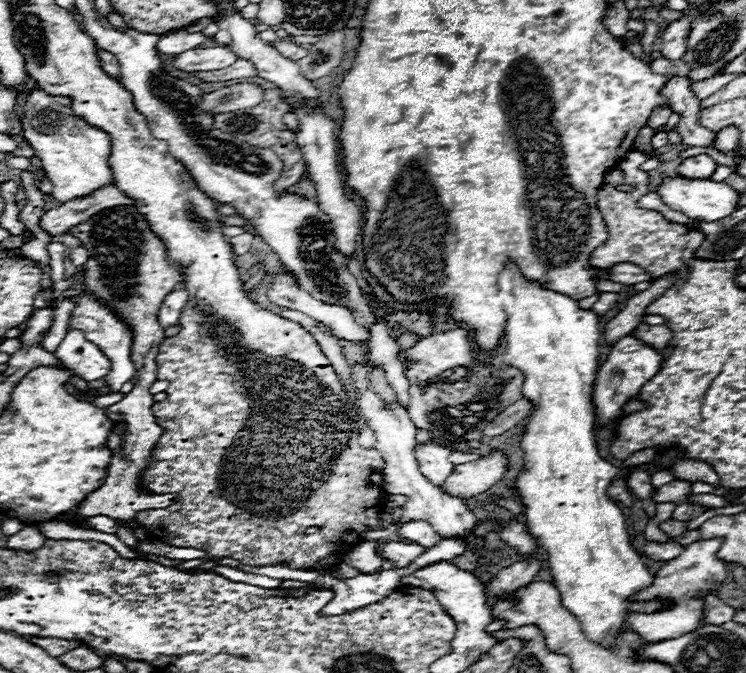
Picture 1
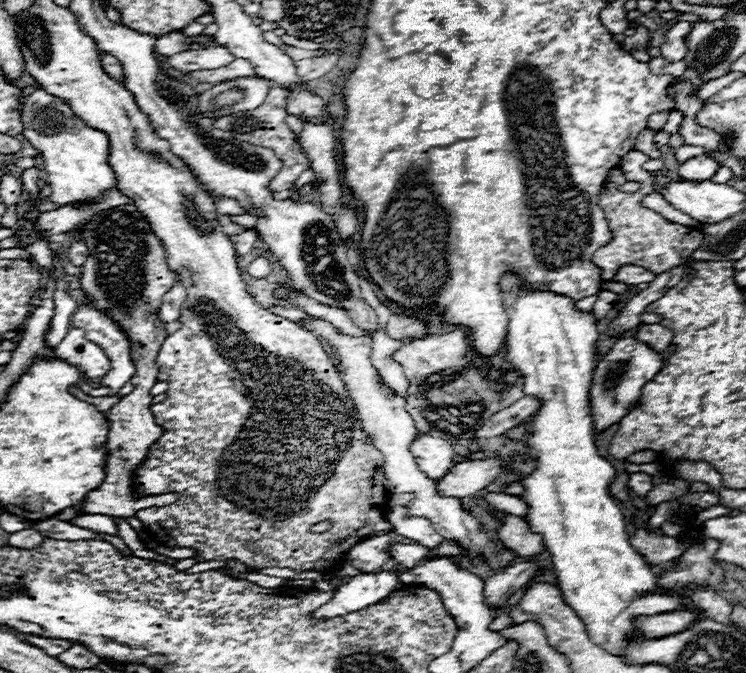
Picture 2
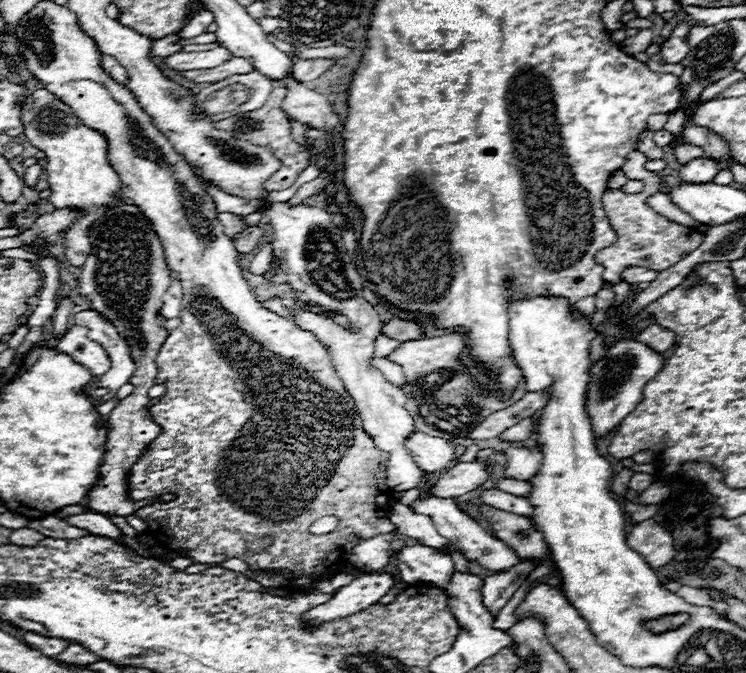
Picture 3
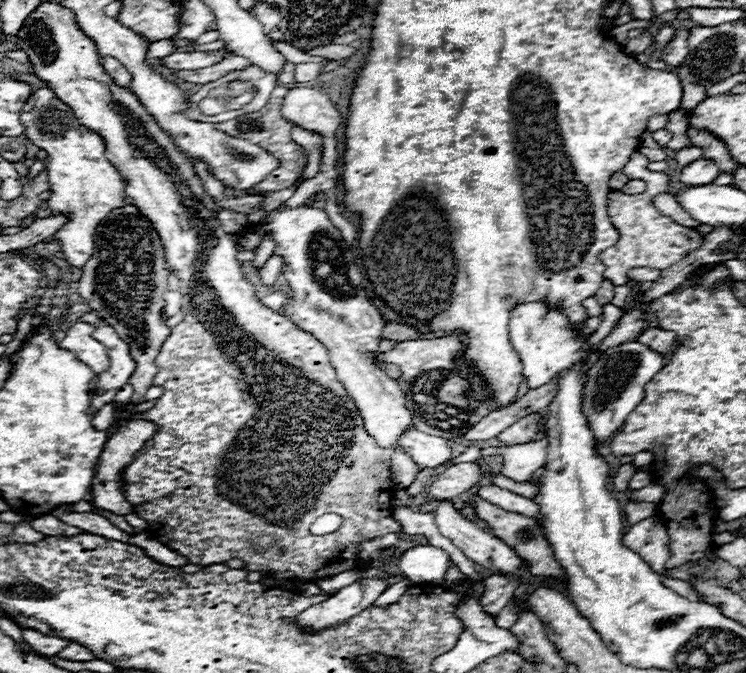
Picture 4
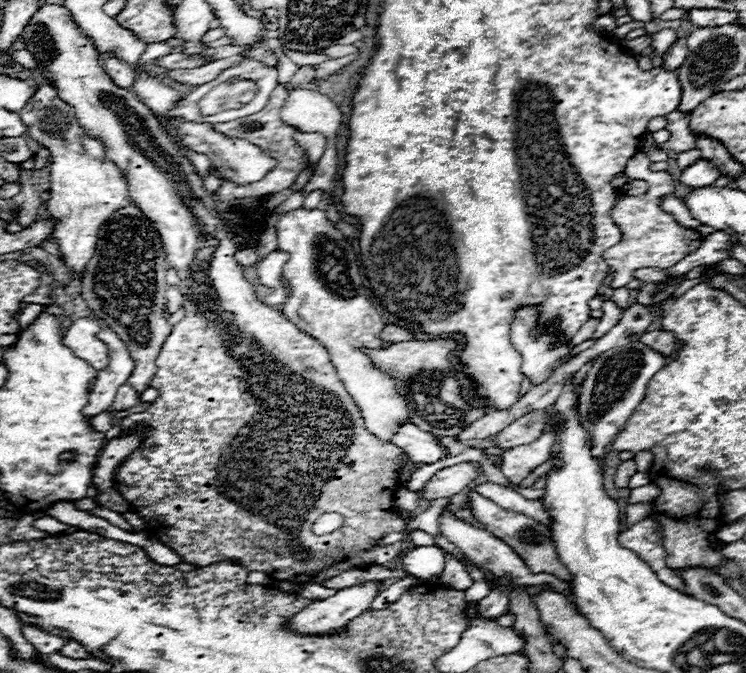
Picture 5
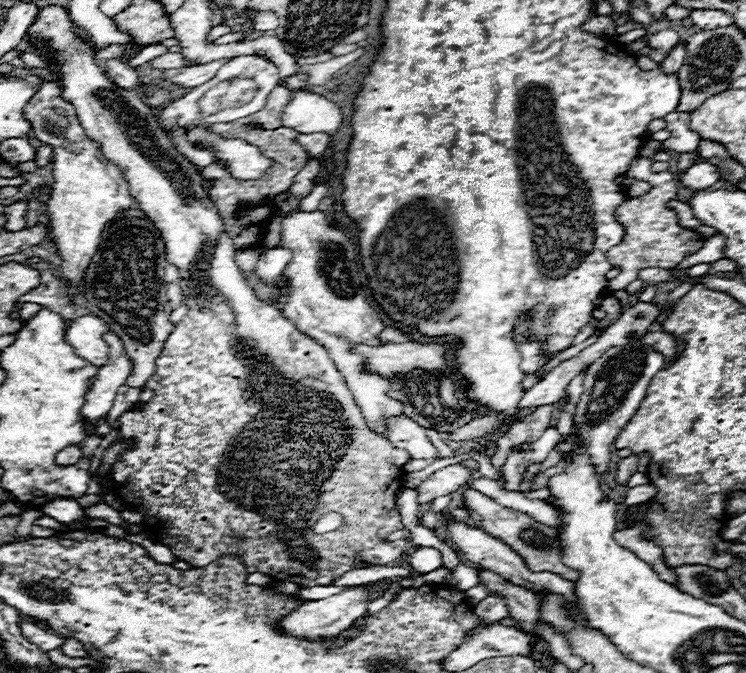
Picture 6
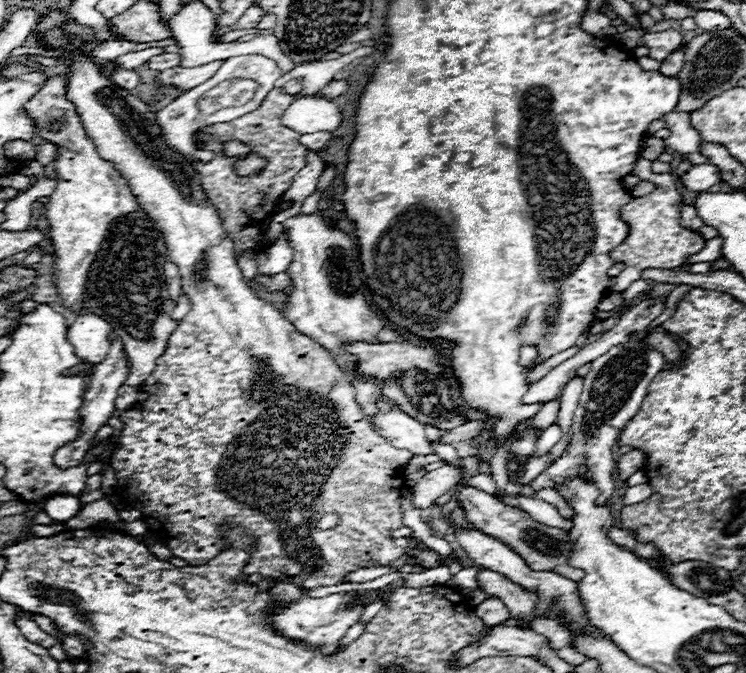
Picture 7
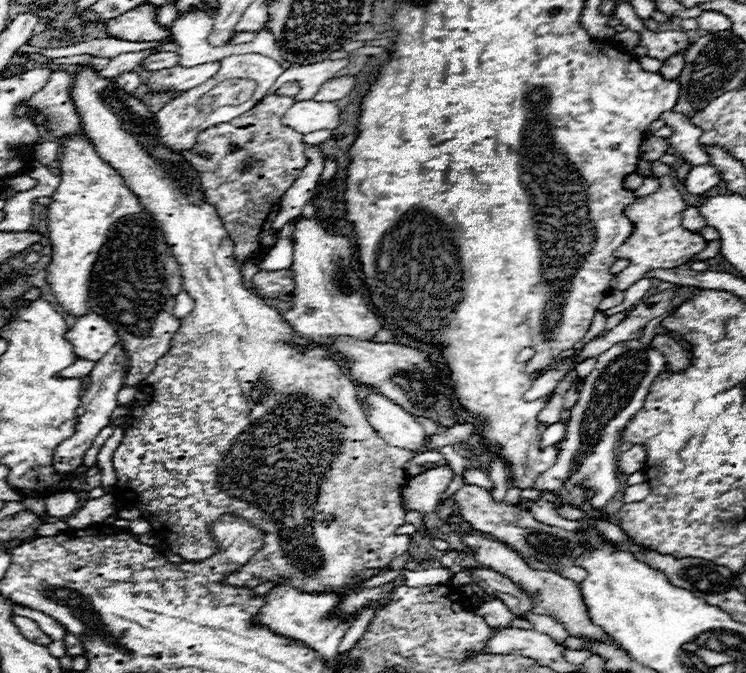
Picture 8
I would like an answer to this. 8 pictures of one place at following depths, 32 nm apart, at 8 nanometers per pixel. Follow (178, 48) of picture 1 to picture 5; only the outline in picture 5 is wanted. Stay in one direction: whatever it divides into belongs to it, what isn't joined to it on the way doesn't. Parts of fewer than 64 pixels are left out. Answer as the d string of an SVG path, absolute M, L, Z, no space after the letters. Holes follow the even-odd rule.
M154 42L154 44L148 44L146 46L146 50L144 50L144 54L140 56L140 64L144 64L144 62L148 62L148 60L156 60L156 58L160 58L160 56L166 56L166 54L170 54L170 46L166 44L166 42Z

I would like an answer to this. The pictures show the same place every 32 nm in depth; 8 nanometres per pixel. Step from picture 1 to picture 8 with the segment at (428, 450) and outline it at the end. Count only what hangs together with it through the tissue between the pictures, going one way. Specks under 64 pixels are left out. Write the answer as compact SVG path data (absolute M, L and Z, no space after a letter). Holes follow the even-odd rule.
M368 394L364 410L368 424L384 442L406 450L424 446L424 428L402 406L380 394Z

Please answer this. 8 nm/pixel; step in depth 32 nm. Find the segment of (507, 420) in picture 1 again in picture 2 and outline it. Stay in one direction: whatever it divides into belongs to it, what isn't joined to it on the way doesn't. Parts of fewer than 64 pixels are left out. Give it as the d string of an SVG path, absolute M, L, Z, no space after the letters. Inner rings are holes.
M524 396L516 404L500 410L492 418L488 418L488 422L484 426L480 426L474 432L474 436L476 438L494 438L494 436L500 436L508 428L512 428L512 426L520 424L522 420L530 418L534 412L540 410L540 406L542 406L542 402L536 396Z

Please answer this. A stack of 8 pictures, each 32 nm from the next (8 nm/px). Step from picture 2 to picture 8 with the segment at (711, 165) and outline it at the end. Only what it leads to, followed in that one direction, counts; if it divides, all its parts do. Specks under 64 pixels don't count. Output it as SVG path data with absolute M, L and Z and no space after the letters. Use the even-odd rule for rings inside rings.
M704 164L704 166L696 166L696 168L690 170L690 174L688 174L684 186L686 186L686 190L688 190L690 194L702 196L702 194L706 194L710 188L718 186L720 182L722 182L720 172L718 172L714 166Z

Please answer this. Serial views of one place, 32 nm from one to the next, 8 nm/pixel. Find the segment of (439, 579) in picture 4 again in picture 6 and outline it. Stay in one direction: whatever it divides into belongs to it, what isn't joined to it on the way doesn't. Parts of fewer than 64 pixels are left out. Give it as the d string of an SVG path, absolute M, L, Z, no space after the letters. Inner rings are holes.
M418 548L414 554L408 556L408 564L424 574L424 572L430 572L430 570L436 570L442 566L442 558L440 558L440 552L434 550L434 548Z

